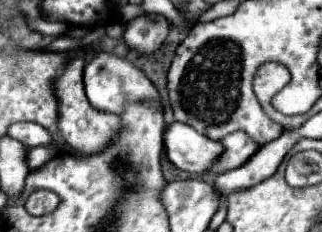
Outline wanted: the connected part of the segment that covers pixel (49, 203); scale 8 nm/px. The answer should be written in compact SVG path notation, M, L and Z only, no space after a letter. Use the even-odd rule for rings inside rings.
M34 190L28 200L26 200L26 210L32 214L32 216L44 216L44 214L50 214L56 206L58 206L58 196L50 190Z

